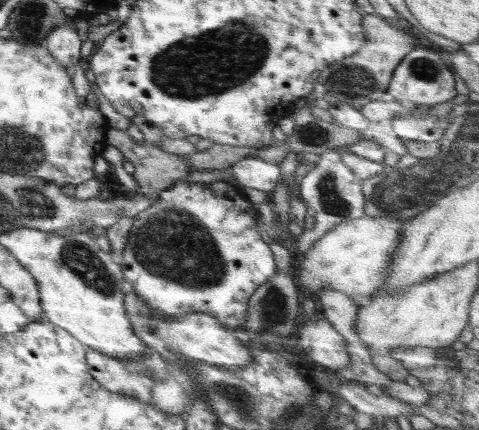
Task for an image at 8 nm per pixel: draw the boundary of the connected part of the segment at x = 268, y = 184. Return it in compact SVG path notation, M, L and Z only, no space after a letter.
M246 157L227 168L232 182L242 188L250 187L270 194L280 182L280 164L270 164L260 158Z

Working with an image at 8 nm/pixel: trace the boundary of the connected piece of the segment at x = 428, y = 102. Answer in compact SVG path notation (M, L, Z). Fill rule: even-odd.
M413 48L394 69L387 92L399 102L416 106L430 106L452 102L459 94L455 88L453 72L437 52L428 48Z

